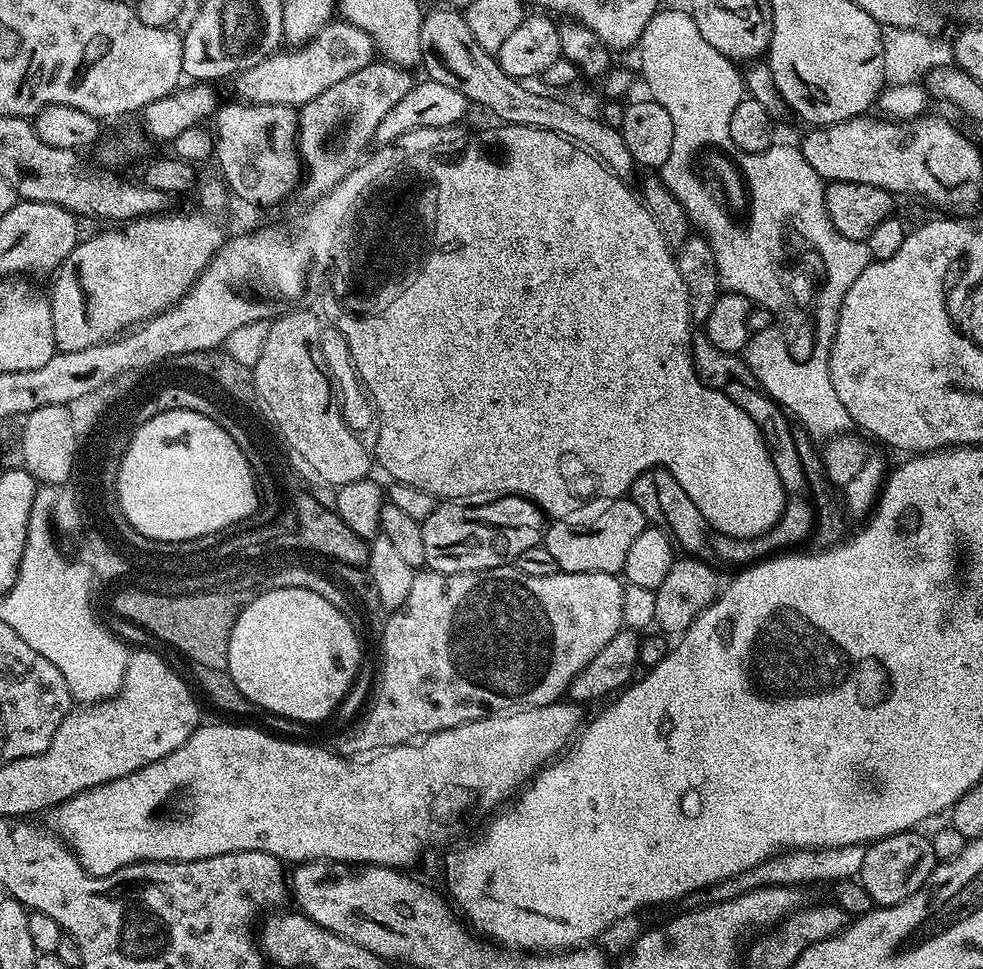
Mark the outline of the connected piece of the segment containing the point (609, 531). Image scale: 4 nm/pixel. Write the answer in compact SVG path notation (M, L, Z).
M628 499L589 500L571 516L553 519L547 525L542 543L554 554L561 572L623 573L630 545L646 527L643 510Z

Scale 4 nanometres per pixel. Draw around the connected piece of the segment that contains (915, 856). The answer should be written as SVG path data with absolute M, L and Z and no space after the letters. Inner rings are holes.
M920 830L899 832L867 845L858 883L870 896L873 905L893 908L895 904L910 899L928 881L938 861L931 839L927 835L924 837L922 833Z

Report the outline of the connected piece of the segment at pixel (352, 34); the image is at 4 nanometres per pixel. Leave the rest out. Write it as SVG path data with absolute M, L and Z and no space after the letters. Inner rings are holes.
M333 22L319 32L312 40L293 47L292 52L277 50L268 59L258 62L250 70L241 72L235 77L236 92L241 101L249 104L290 104L303 106L322 90L330 90L334 82L342 82L342 78L350 78L350 74L358 74L362 66L373 63L377 59L378 49L370 34L358 26L347 22Z

